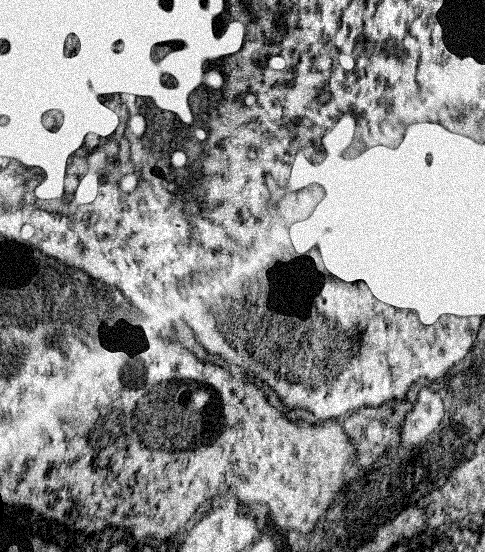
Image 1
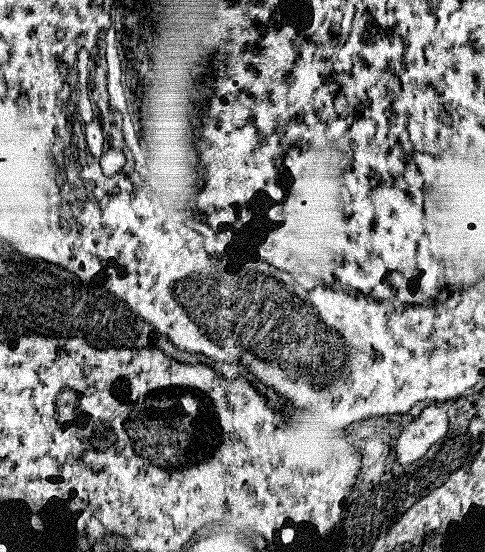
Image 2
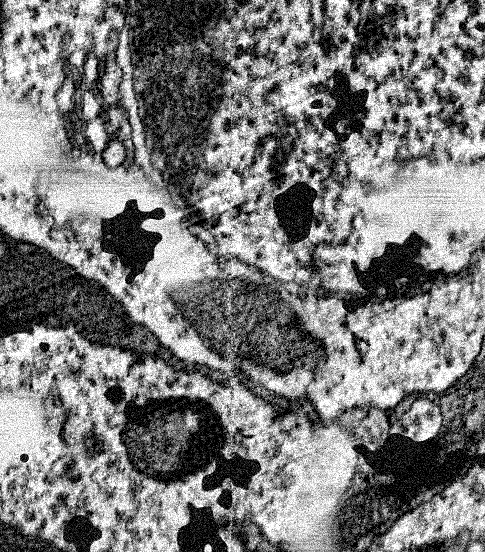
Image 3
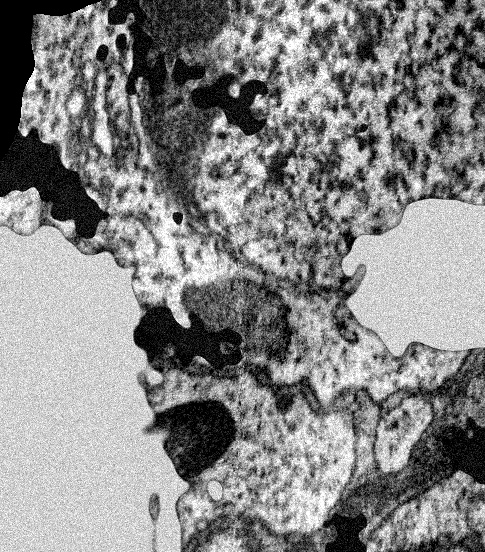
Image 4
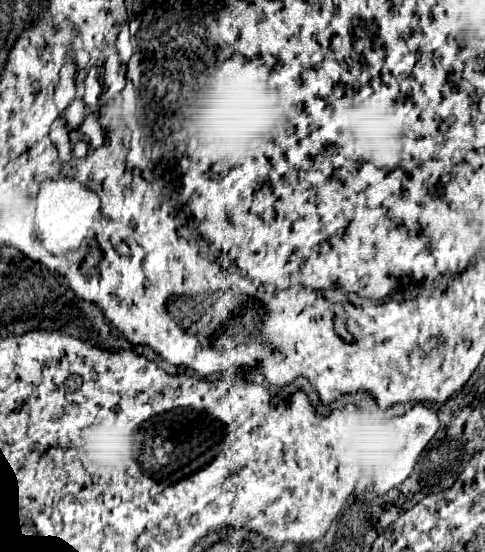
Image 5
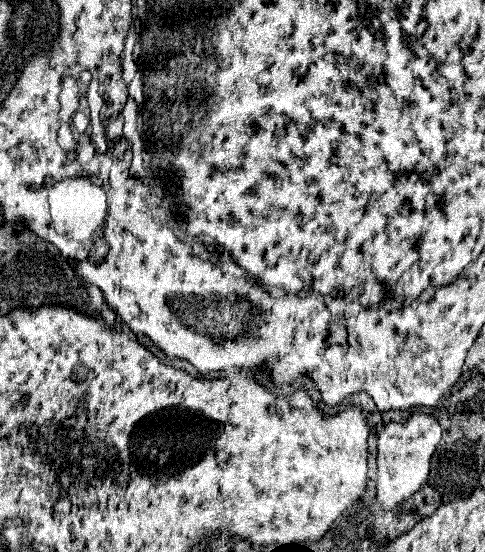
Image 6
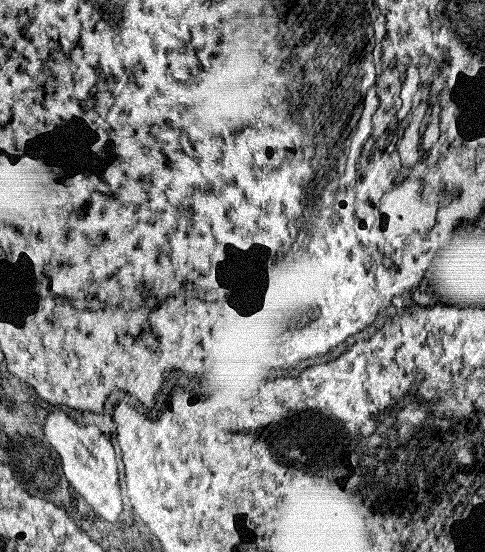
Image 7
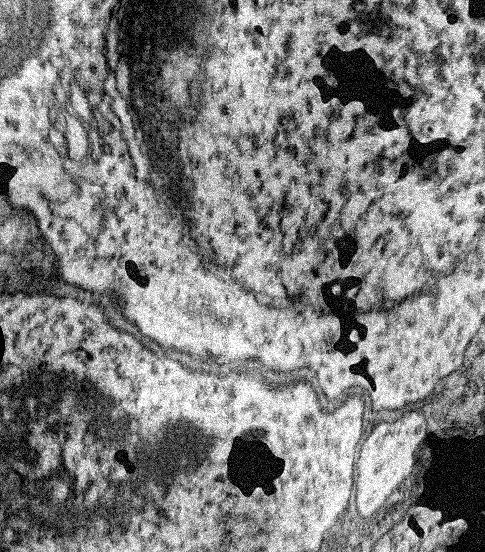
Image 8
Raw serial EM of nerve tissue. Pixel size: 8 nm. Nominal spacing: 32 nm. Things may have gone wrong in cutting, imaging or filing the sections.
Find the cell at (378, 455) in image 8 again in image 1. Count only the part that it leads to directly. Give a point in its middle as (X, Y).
(418, 425)

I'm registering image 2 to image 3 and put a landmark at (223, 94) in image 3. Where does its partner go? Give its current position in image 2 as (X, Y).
(212, 94)

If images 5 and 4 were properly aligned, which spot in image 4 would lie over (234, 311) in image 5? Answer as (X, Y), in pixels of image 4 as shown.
(248, 309)

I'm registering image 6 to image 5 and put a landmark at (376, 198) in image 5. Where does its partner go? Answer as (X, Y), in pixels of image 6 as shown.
(383, 204)

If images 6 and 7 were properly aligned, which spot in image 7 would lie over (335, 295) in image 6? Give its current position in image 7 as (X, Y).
(152, 293)

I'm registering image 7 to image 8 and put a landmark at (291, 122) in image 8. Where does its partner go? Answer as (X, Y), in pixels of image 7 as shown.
(192, 115)

